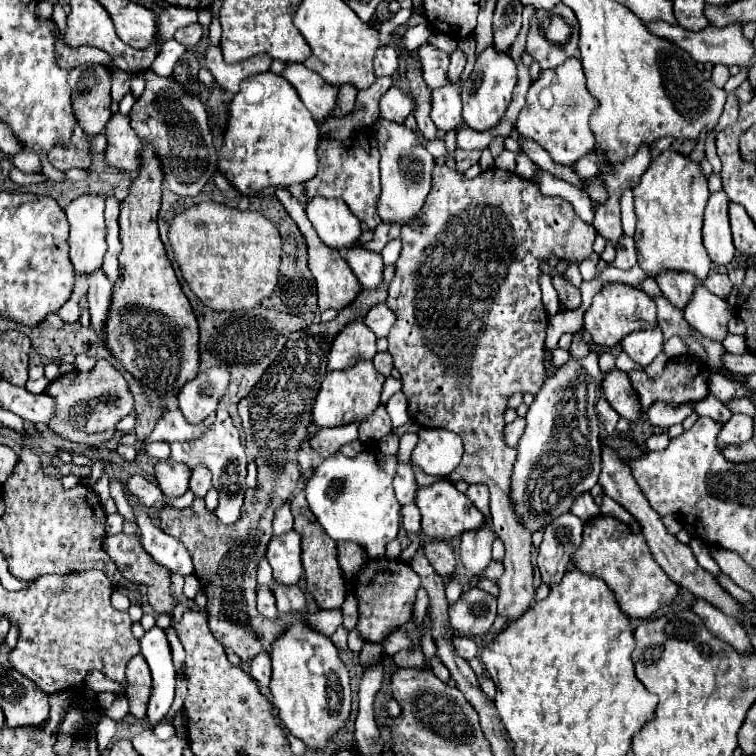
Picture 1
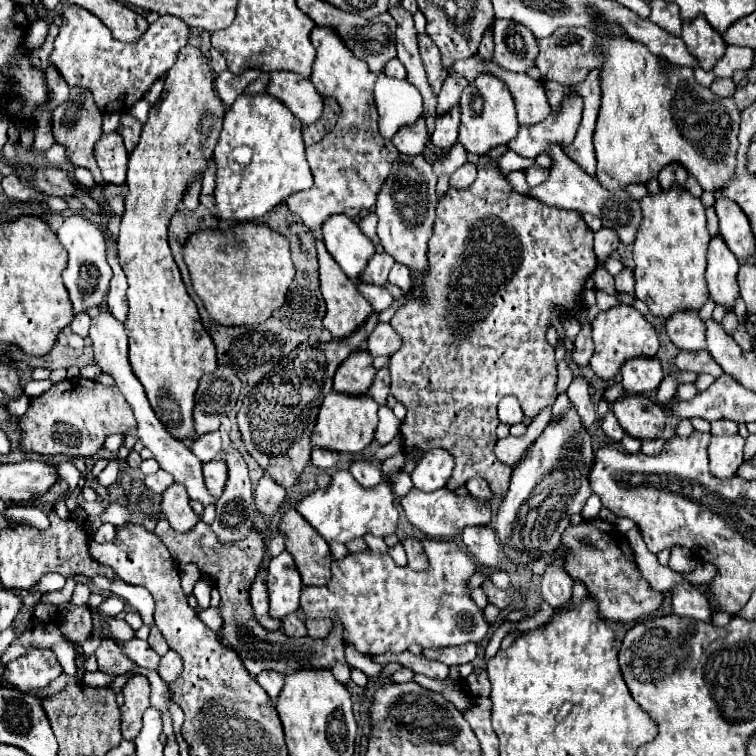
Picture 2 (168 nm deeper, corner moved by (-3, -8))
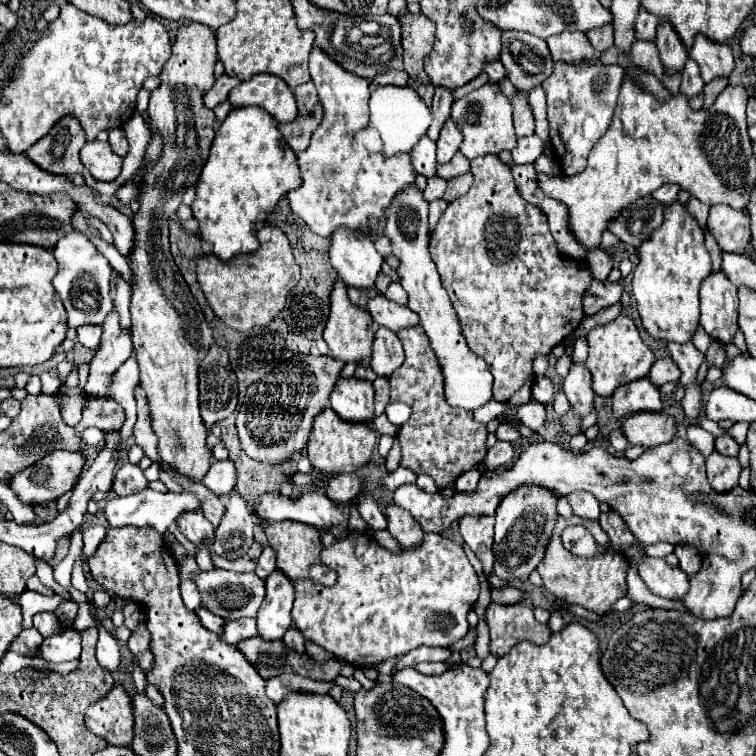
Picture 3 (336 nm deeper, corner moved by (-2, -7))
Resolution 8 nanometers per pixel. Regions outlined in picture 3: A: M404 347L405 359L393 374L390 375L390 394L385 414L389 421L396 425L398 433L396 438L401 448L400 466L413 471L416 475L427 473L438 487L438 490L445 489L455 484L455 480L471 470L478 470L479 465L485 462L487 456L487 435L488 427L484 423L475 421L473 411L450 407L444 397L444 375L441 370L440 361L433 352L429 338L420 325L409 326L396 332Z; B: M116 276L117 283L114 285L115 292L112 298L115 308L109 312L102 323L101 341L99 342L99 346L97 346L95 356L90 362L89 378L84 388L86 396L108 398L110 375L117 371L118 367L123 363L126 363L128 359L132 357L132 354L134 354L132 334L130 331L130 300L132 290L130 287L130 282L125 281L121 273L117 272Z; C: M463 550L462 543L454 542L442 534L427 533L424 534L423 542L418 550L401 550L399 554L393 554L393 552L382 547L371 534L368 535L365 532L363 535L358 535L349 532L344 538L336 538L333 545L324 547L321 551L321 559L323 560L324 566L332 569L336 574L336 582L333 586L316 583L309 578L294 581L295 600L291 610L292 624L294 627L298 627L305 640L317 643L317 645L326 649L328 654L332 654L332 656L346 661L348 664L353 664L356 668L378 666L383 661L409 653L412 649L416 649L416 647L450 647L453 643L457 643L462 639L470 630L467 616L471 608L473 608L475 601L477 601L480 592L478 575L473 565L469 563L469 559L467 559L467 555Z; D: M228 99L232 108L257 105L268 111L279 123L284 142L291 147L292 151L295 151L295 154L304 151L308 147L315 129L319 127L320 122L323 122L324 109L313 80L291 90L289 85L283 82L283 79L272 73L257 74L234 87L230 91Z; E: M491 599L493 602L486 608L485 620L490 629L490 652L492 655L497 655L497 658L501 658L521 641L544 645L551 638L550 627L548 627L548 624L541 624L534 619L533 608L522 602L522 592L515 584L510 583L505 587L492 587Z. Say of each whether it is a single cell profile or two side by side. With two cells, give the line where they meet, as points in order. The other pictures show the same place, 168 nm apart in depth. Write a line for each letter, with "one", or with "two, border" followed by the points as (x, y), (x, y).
A: two, border (390, 403), (402, 401), (411, 409), (408, 418), (397, 427)
B: two, border (115, 306), (119, 321), (129, 329)
C: one
D: two, border (292, 90), (298, 106), (298, 114), (292, 121), (279, 124)
E: two, border (493, 602), (505, 604), (521, 602)

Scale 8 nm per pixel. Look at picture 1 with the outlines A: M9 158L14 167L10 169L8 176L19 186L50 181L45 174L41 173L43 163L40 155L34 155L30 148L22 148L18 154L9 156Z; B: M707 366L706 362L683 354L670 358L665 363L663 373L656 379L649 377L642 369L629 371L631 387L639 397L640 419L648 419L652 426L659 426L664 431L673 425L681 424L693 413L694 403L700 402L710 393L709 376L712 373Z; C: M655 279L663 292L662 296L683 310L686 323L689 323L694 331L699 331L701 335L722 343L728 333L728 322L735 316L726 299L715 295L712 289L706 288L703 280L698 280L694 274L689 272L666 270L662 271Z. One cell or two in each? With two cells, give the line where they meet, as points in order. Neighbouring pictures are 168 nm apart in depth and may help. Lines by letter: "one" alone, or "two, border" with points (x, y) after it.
A: two, border (14, 167), (25, 173), (40, 173)
B: two, border (693, 403), (671, 405), (662, 401), (656, 401), (648, 409), (646, 418)
C: two, border (698, 280), (691, 295), (683, 310)

